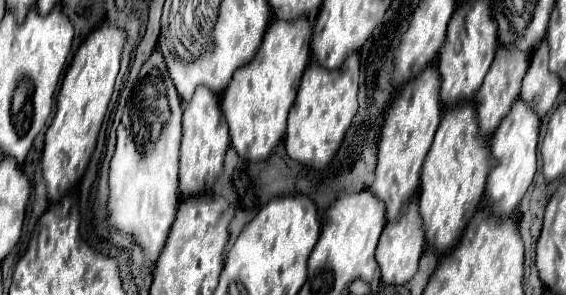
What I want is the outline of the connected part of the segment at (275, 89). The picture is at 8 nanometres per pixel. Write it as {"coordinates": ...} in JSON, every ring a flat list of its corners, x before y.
{"coordinates":[[305,17,295,21,273,21,253,61,235,71,231,85,223,93,221,109,229,123,231,145,241,159,265,161,273,147,285,137,287,115,297,97,301,75,309,63,309,43,311,25]]}

